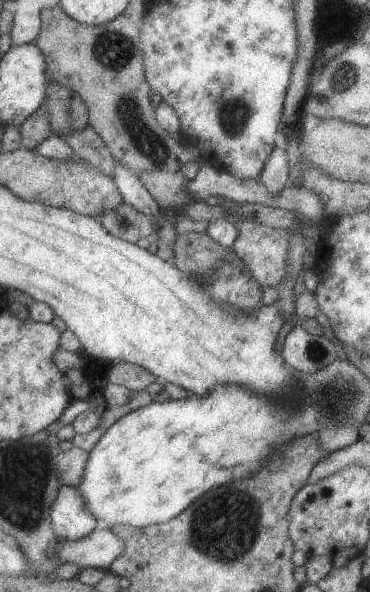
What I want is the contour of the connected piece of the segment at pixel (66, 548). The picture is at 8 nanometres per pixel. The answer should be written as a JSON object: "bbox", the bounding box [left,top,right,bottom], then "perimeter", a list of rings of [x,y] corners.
{"bbox":[58,527,126,571],"perimeter":[[[99,527],[90,536],[76,542],[61,540],[58,556],[63,564],[74,563],[80,569],[93,567],[110,571],[110,566],[122,558],[126,542],[111,529]]]}

